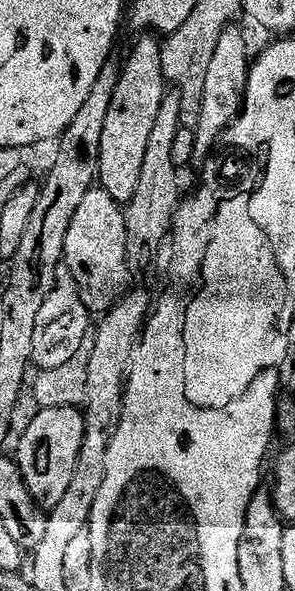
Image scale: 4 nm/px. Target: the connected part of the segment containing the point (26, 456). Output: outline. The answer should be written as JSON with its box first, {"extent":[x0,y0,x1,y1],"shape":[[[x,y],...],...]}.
{"extent":[16,407,86,509],"shape":[[[79,407],[40,408],[25,428],[18,444],[16,461],[32,497],[45,509],[52,509],[64,498],[72,484],[86,433],[85,415]]]}

